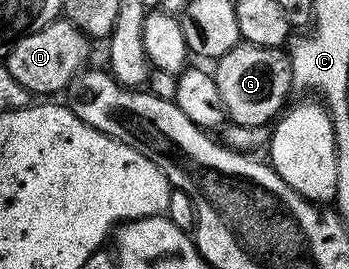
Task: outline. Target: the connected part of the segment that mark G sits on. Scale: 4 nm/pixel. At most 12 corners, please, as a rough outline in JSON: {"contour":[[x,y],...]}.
{"contour":[[242,41],[217,58],[213,88],[235,126],[283,112],[285,48]]}

